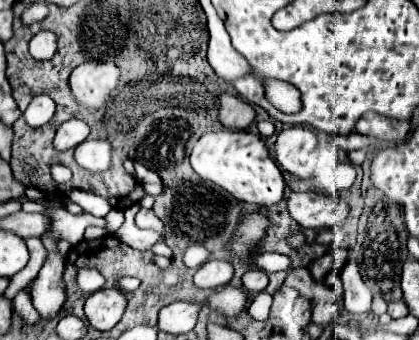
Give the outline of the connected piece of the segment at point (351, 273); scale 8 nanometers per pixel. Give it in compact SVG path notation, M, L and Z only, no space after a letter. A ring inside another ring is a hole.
M349 257L343 267L339 267L339 275L345 287L345 309L349 313L367 313L369 311L369 289L363 283L355 261Z

